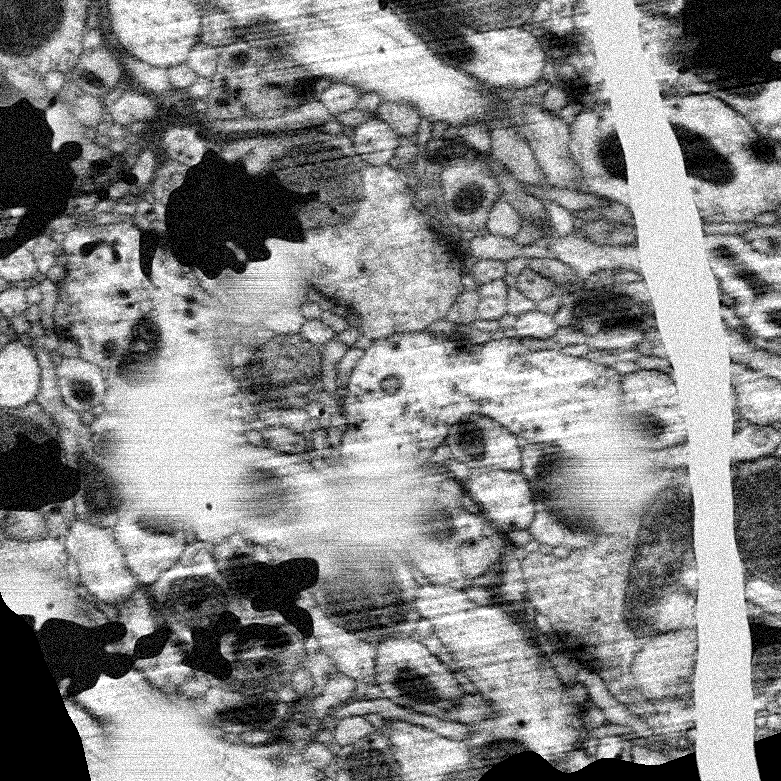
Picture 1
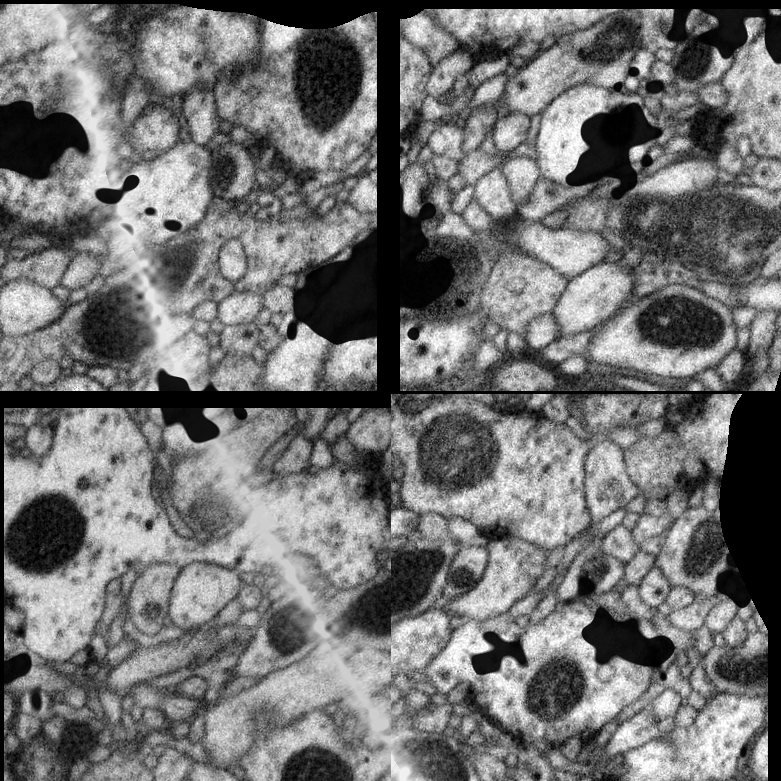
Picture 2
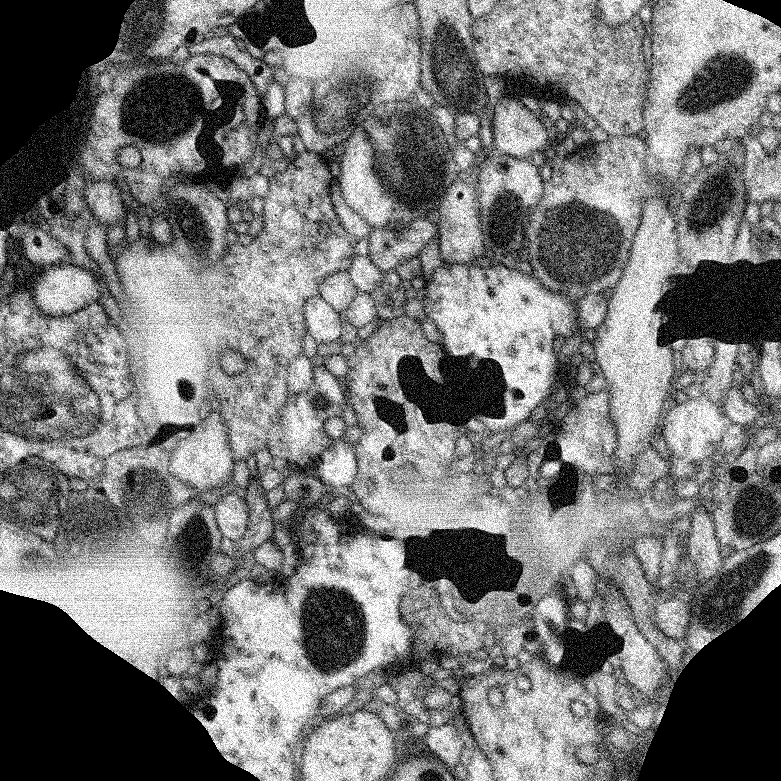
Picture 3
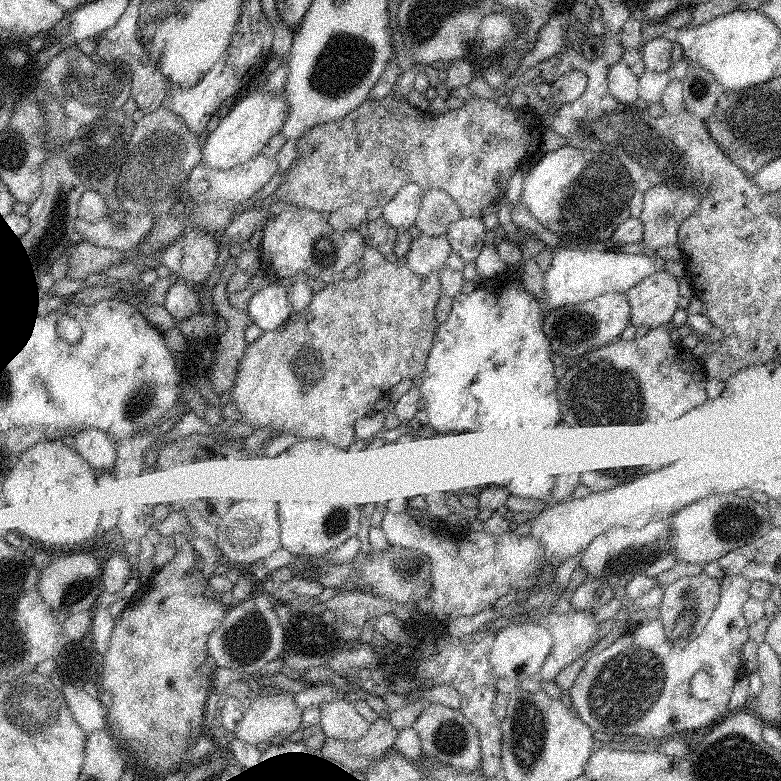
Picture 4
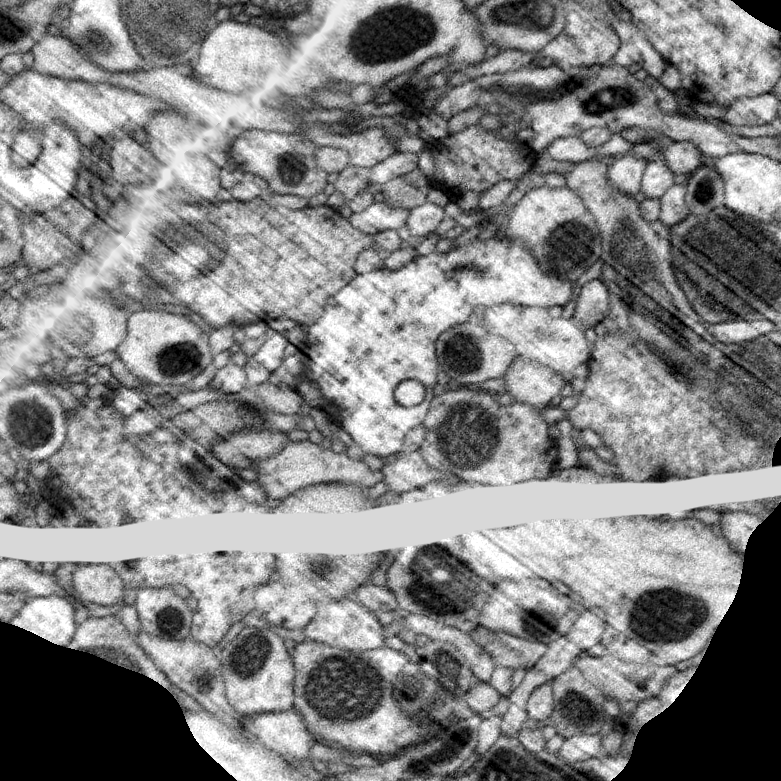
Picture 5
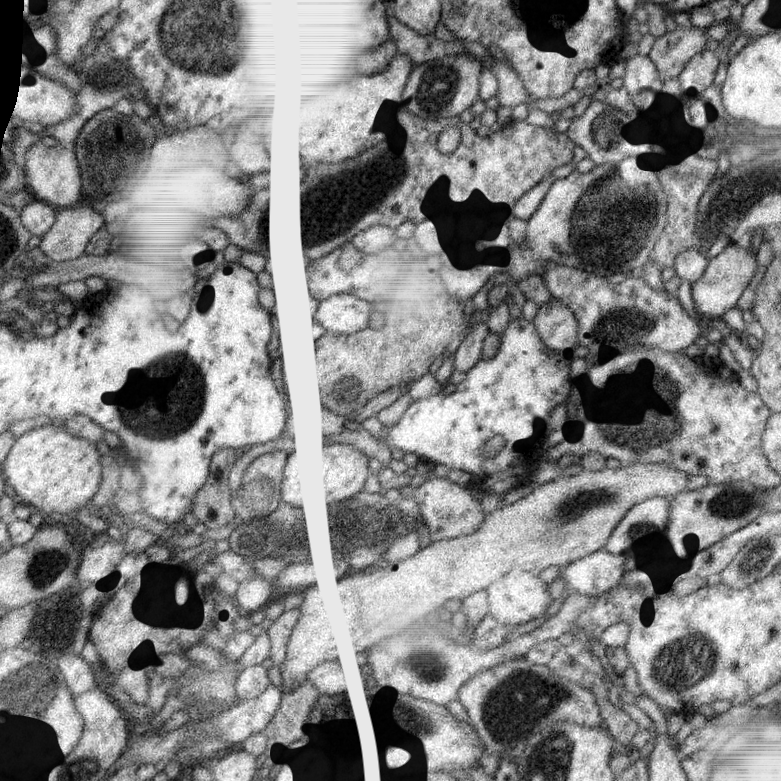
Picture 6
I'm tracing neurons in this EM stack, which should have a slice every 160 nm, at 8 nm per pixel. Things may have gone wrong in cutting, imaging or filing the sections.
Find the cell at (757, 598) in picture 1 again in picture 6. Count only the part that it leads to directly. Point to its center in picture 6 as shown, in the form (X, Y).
(774, 209)

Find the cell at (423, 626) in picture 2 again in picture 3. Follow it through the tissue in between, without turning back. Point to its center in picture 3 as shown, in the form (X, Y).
(697, 354)

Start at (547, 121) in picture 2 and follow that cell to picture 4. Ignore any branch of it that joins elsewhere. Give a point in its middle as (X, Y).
(741, 49)

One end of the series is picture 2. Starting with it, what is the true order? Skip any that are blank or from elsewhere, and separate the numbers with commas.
2, 6, 3, 4, 5, 1

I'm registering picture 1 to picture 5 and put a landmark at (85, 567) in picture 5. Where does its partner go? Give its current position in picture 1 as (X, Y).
(70, 347)

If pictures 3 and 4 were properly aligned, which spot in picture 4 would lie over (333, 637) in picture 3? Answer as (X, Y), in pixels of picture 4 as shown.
(132, 402)

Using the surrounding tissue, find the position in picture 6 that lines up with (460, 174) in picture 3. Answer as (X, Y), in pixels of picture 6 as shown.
(635, 273)

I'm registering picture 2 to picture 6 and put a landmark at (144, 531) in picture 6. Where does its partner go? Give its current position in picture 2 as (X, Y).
(39, 667)

